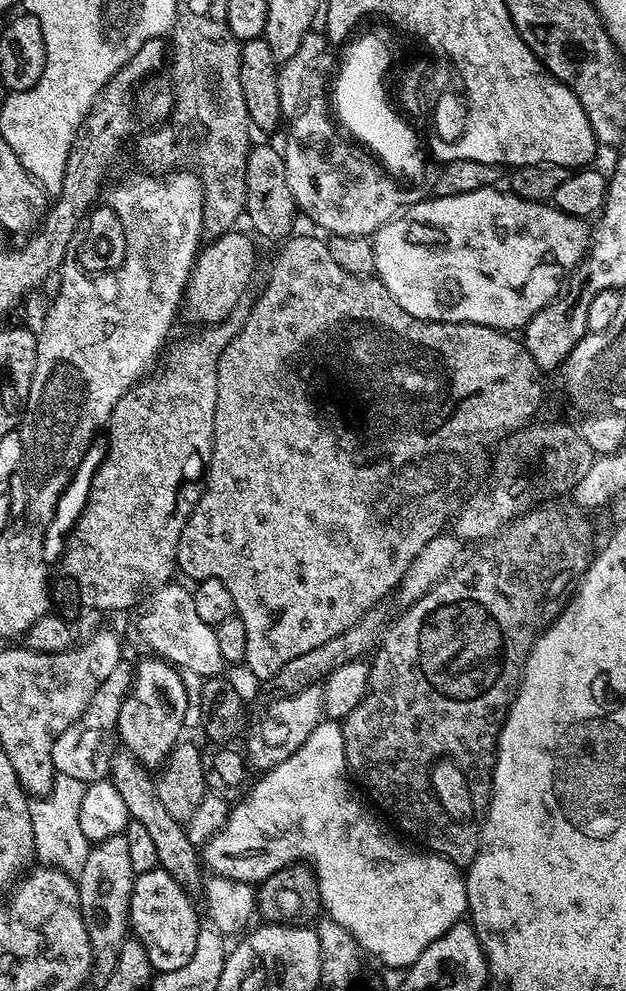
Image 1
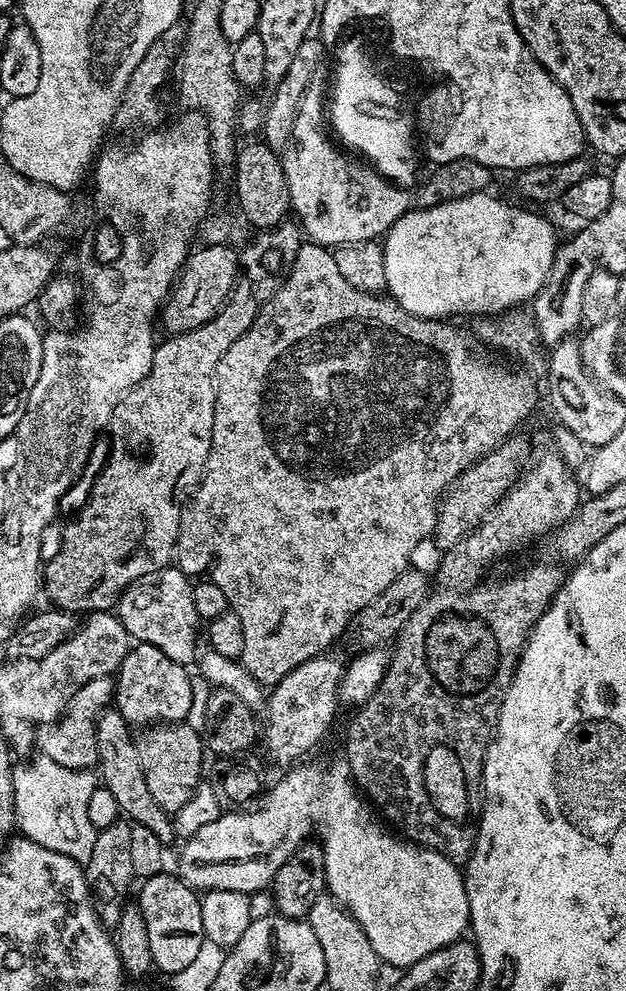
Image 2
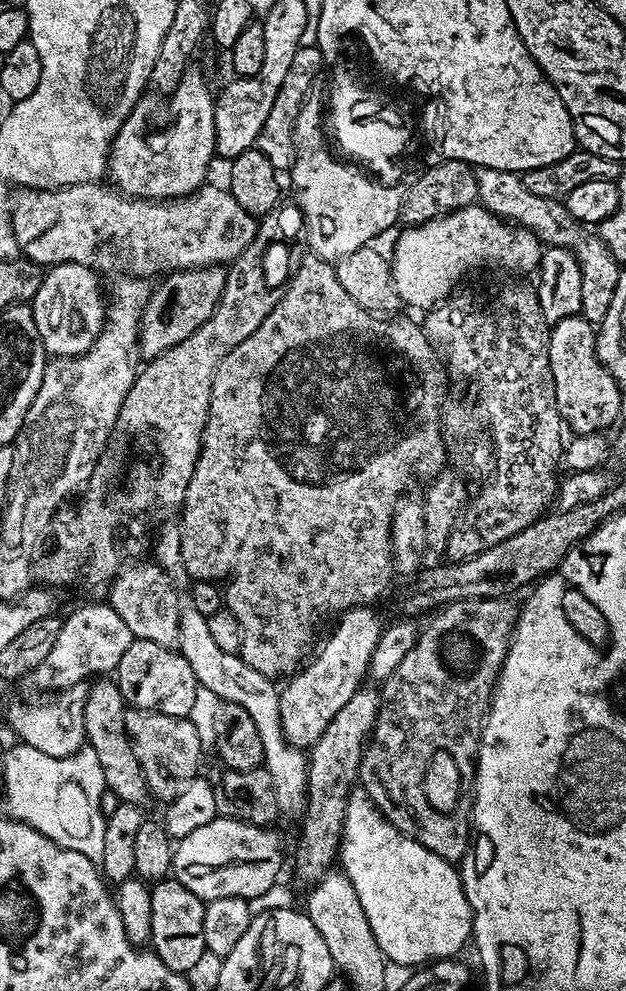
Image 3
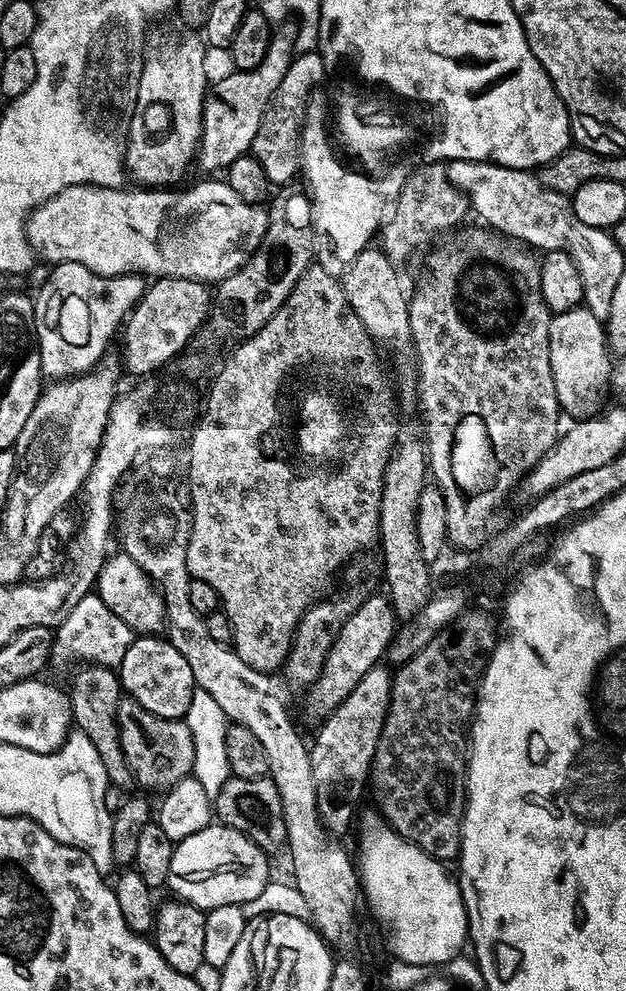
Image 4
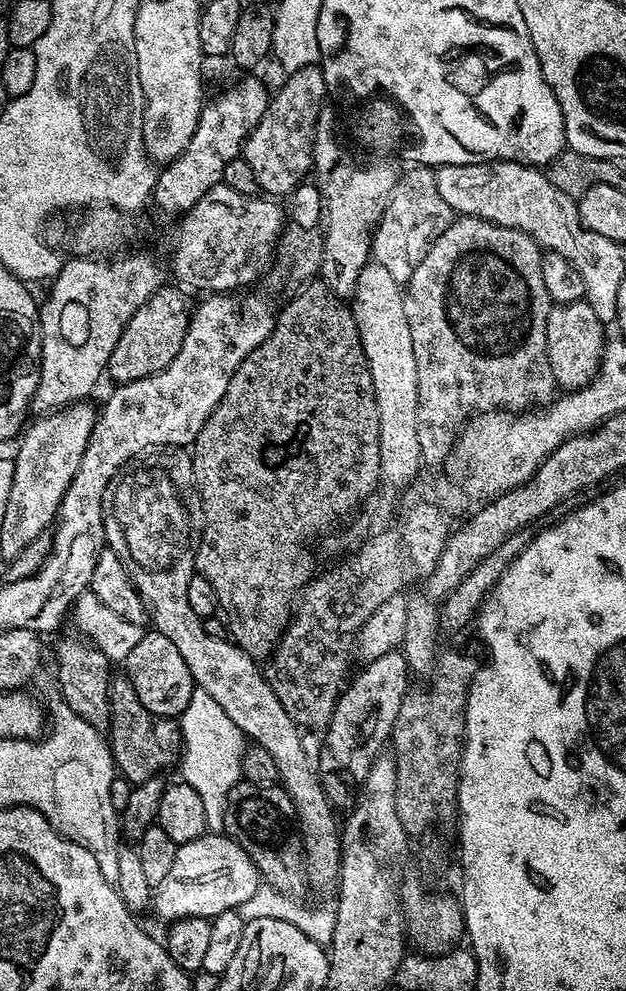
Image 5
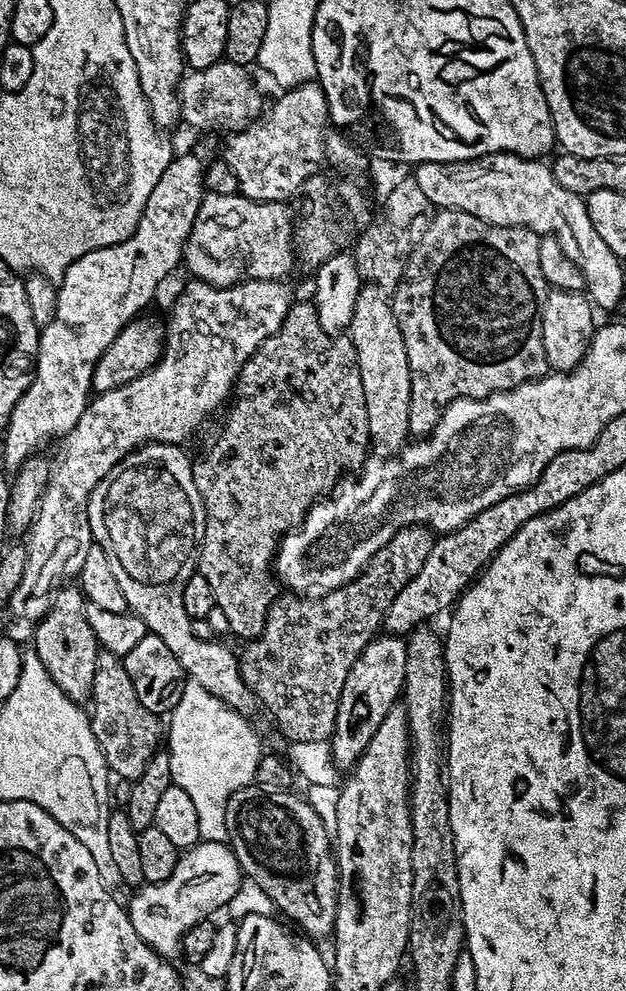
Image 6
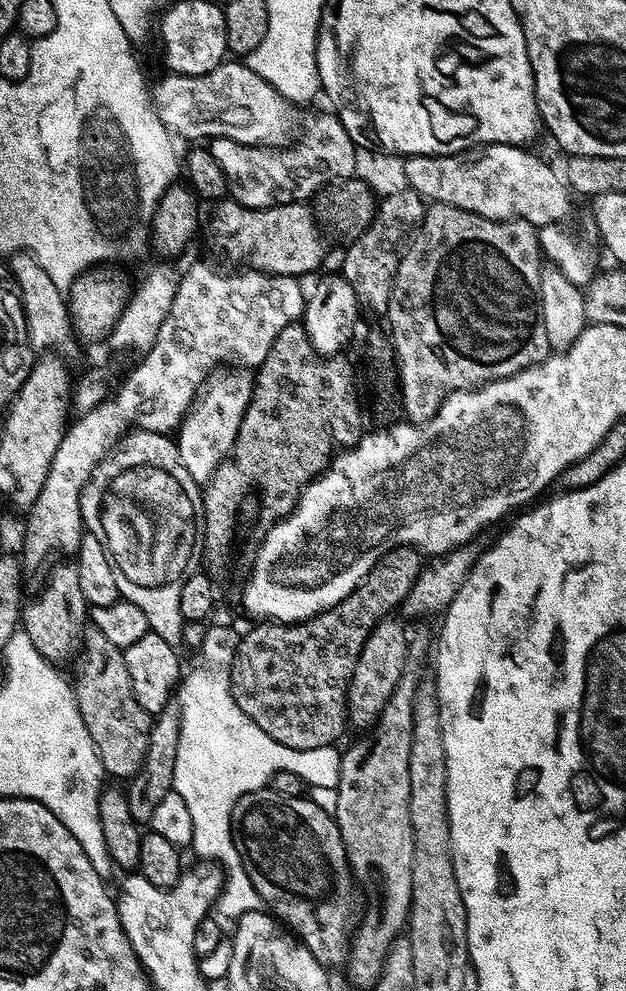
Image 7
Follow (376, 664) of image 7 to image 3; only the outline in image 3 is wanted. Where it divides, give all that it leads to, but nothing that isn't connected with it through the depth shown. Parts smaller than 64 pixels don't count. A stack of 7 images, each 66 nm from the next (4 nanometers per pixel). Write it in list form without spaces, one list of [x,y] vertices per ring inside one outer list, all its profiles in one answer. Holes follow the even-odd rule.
[[[361,686],[354,698],[350,698],[350,702],[346,702],[346,706],[342,706],[342,710],[334,714],[334,719],[330,726],[326,726],[322,738],[318,738],[318,742],[310,749],[308,791],[302,809],[304,821],[300,824],[300,841],[296,844],[296,861],[292,864],[297,882],[305,886],[316,884],[338,860],[348,793],[357,787],[364,745],[372,735],[380,709],[379,691],[375,687],[368,687],[372,686]]]

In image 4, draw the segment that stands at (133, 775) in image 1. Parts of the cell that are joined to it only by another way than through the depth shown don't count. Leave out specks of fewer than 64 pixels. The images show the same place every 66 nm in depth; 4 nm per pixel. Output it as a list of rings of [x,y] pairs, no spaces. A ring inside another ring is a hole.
[[[81,663],[80,668],[72,676],[72,681],[66,684],[68,701],[72,707],[72,722],[79,731],[94,742],[94,750],[98,750],[98,758],[102,758],[102,766],[106,766],[108,783],[121,790],[133,787],[132,768],[126,762],[120,745],[118,730],[118,710],[122,703],[120,677],[115,671],[101,664]]]

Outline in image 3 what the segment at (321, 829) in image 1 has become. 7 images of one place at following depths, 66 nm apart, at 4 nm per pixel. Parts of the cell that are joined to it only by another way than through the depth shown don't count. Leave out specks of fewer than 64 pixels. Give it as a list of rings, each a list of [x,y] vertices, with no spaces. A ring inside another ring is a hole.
[[[359,786],[348,793],[338,864],[344,877],[354,886],[362,910],[366,910],[366,922],[370,922],[370,930],[374,930],[374,938],[383,950],[385,960],[423,966],[455,957],[460,954],[456,952],[463,950],[464,943],[472,940],[472,911],[457,865],[451,860],[443,860],[434,854],[434,850],[426,850],[426,846],[399,832],[387,816],[381,814],[370,794]],[[217,815],[215,820],[178,841],[172,853],[171,875],[199,900],[237,896],[250,902],[277,883],[284,852],[280,849],[279,834],[272,831],[276,830]]]

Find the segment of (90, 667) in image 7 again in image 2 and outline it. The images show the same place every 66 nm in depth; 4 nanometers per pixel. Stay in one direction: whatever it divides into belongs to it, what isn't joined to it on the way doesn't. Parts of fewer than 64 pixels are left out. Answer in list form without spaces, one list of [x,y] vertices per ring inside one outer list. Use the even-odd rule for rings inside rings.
[[[165,722],[151,730],[141,731],[136,745],[138,746],[138,758],[142,758],[142,774],[146,774],[146,786],[150,789],[150,794],[154,797],[154,802],[162,806],[169,814],[175,814],[190,802],[194,790],[202,782],[200,771],[204,768],[204,756],[206,757],[206,747],[201,733],[192,728],[187,722]]]

